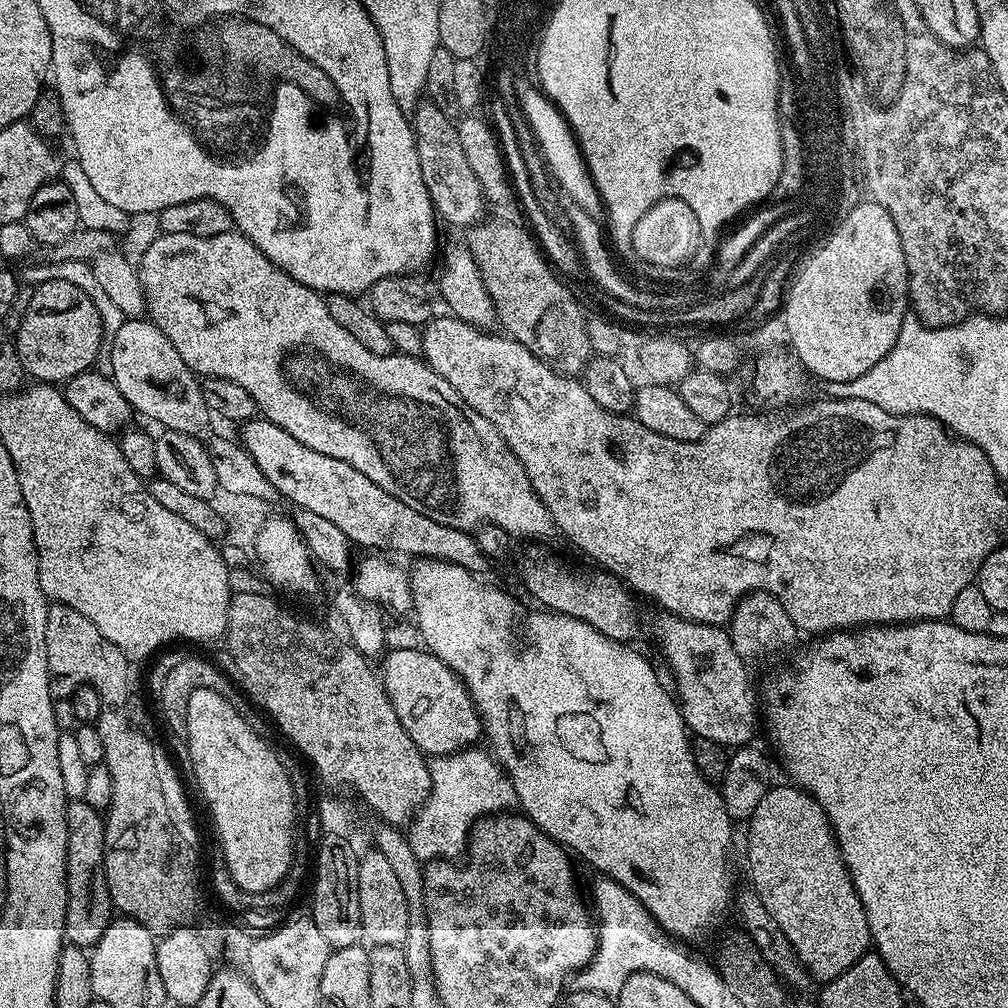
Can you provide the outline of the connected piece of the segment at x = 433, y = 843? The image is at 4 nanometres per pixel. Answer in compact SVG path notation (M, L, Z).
M473 746L463 752L452 752L449 756L433 756L428 760L430 770L430 794L426 802L420 807L414 819L407 825L406 835L410 842L410 850L414 850L416 857L422 862L437 858L456 858L459 852L465 851L470 839L470 833L477 820L493 814L503 813L516 804L516 791L508 773L487 751L479 752L479 747Z

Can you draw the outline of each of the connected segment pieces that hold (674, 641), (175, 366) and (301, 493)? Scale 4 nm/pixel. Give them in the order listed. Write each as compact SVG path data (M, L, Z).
M661 615L660 620L660 652L676 679L674 696L680 706L684 726L693 737L710 738L710 742L723 744L729 750L747 745L748 740L756 732L756 716L758 720L758 694L752 690L748 681L749 665L734 650L734 642L728 636L727 627L718 624L690 622L681 616Z
M143 317L126 318L110 338L110 377L122 396L129 402L133 411L142 414L160 424L167 431L190 434L197 440L209 441L212 437L214 417L202 398L199 379L182 361L182 356L174 348L166 334L156 324Z
M257 418L247 421L242 431L244 431L242 445L252 456L253 461L258 464L262 474L274 484L281 497L285 501L289 500L289 505L305 507L318 514L319 517L334 522L357 549L368 548L364 550L375 550L380 554L405 552L408 556L416 556L415 558L445 560L462 566L467 572L483 573L486 557L471 531L454 526L442 526L442 522L434 522L434 518L426 518L426 514L418 514L418 510L406 506L406 502L398 502L394 494L386 494L382 486L370 482L370 478L354 470L354 466L341 462L339 458L330 458L330 454L318 454L318 450L310 450L310 446L302 446L302 442L294 438L294 434L286 434L286 430L282 430L282 426L274 422Z

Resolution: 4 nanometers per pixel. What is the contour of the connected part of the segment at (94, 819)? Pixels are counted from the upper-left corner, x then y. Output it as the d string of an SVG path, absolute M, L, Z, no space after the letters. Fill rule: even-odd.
M83 798L69 799L66 804L66 874L68 875L68 901L64 939L85 950L92 947L106 934L106 926L114 919L114 909L108 879L104 869L105 817L101 809L90 806Z

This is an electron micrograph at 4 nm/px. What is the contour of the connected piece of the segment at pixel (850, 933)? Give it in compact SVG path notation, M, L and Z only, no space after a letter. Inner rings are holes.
M791 783L769 788L747 821L751 887L816 982L838 978L873 947L866 910L817 800Z

